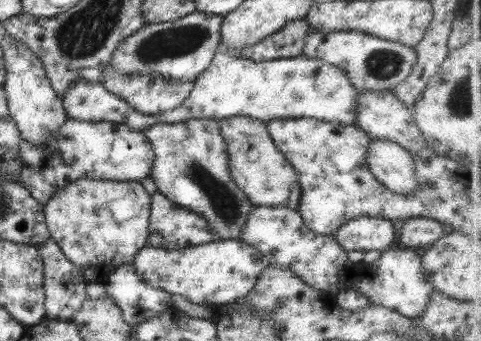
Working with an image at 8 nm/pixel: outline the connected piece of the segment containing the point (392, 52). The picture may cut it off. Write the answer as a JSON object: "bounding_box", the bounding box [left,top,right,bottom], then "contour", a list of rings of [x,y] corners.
{"bounding_box":[303,30,416,91],"contour":[[[314,30],[305,38],[303,55],[337,66],[346,74],[353,87],[365,91],[395,90],[410,75],[416,64],[415,48],[376,38],[359,31],[329,32]]]}

